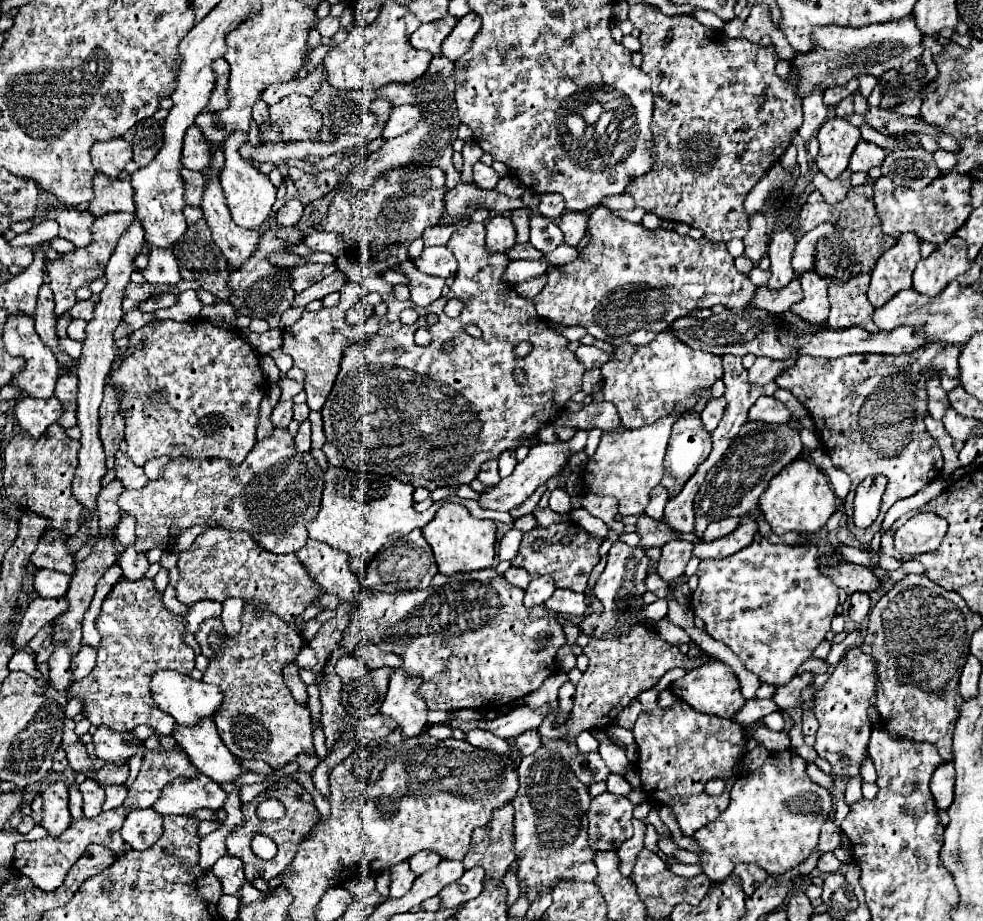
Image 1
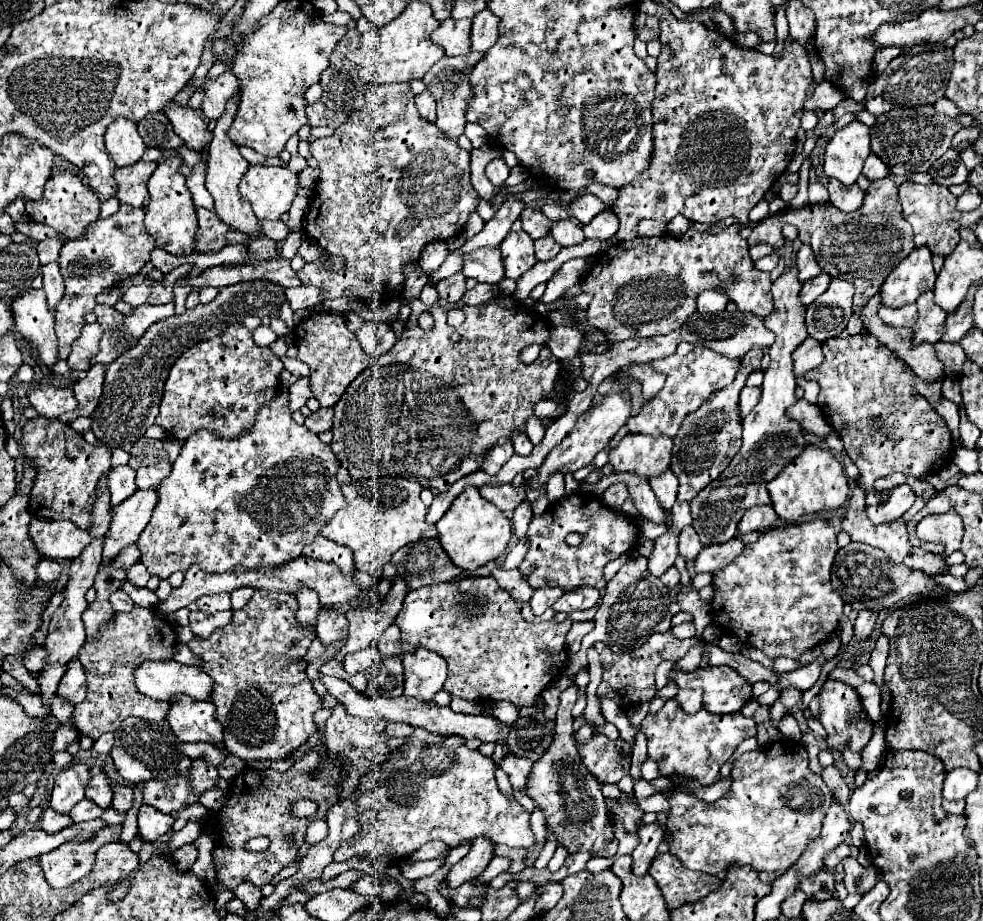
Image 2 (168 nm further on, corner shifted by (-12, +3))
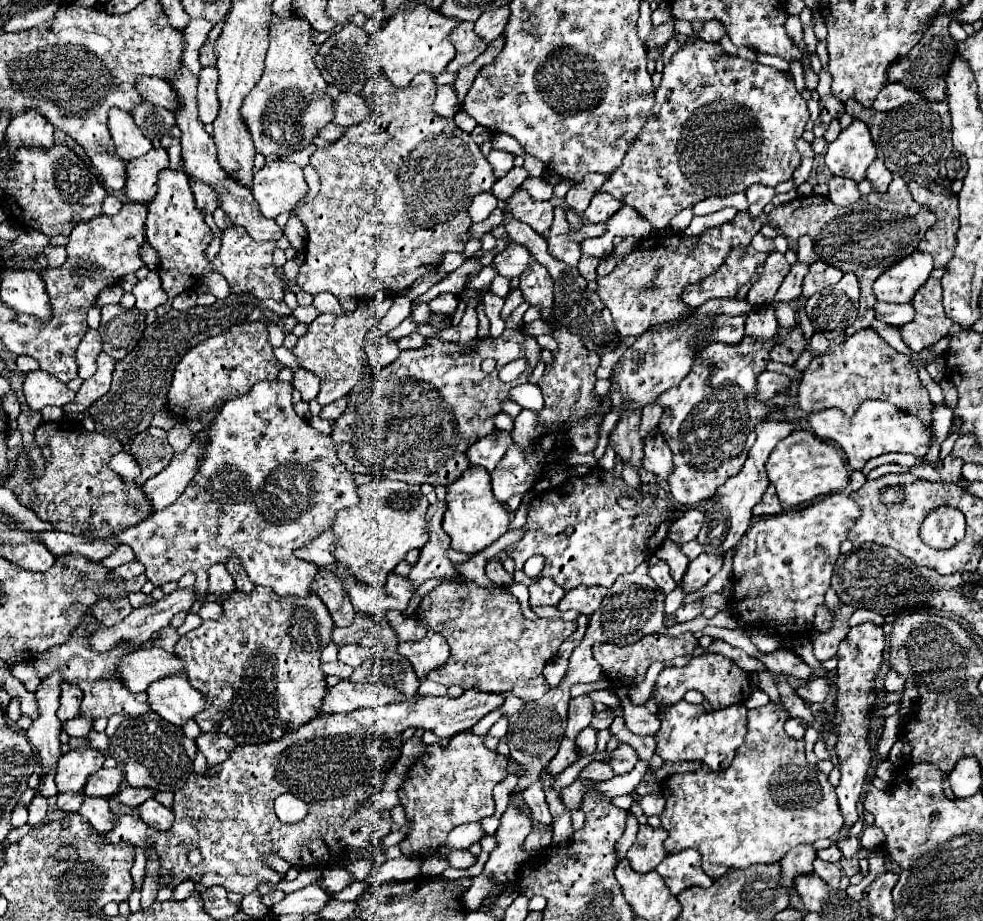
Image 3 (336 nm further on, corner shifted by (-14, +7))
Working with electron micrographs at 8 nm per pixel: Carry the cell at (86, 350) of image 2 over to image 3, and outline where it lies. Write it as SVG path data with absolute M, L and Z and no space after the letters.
M88 330L76 350L78 376L82 380L88 380L96 372L96 358L100 352L102 352L102 340L98 330Z

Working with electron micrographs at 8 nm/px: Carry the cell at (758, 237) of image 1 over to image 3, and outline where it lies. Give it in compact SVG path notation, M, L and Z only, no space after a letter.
M900 176L892 178L888 192L880 194L872 190L868 196L862 196L854 206L840 208L824 196L806 196L776 206L766 218L790 242L796 242L800 234L810 234L814 242L814 252L820 256L822 262L842 272L854 272L858 276L860 310L856 322L852 324L852 332L862 330L864 324L870 326L874 320L872 314L876 296L872 292L872 284L878 280L878 276L890 266L898 264L904 256L912 254L924 238L924 232L934 224L934 214L912 200L910 190Z

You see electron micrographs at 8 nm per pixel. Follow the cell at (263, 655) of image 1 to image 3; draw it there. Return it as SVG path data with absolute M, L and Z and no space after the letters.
M256 586L254 592L234 592L218 620L202 622L196 630L184 634L174 654L186 660L190 684L208 698L208 708L196 716L202 732L218 732L230 736L236 744L262 744L280 740L288 732L296 732L320 714L326 696L326 680L320 670L320 652L330 642L332 620L322 600L314 594L298 598L294 594L278 596L272 588Z

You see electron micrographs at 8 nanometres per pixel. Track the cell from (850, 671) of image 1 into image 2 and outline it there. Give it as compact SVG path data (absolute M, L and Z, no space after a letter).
M826 680L826 684L820 690L820 722L828 732L828 744L840 752L844 752L846 748L852 752L860 752L872 738L872 724L868 720L860 720L854 724L850 722L852 716L864 716L864 708L856 690L844 686L840 680Z

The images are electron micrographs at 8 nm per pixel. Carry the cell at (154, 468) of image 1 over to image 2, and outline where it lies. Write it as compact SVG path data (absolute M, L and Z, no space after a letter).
M172 436L164 438L164 448L166 448L168 456L170 456L170 462L174 462L178 458L178 454L182 450L182 444L184 444L182 440L172 440Z

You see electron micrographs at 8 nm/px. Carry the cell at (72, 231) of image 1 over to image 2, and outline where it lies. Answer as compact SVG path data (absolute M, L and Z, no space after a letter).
M68 170L52 174L44 186L44 196L40 200L24 200L24 206L26 206L26 214L34 222L54 228L66 240L80 238L86 226L96 222L100 216L100 198L88 186L84 186L84 182L76 174Z

